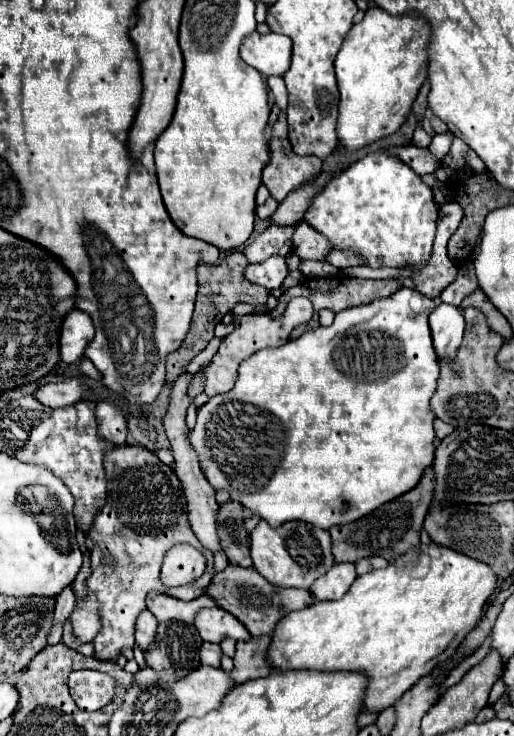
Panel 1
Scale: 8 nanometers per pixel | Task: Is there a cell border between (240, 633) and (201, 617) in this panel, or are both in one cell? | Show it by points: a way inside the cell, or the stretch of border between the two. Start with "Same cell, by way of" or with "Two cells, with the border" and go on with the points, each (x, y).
Same cell, by way of (220, 628)

